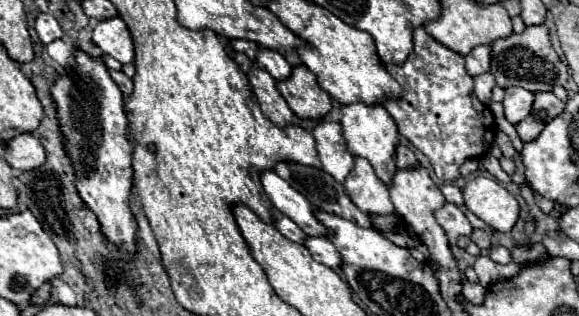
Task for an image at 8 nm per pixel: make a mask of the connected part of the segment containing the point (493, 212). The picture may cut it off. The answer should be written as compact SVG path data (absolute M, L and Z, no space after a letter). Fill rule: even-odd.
M476 176L462 190L464 206L498 232L510 232L518 220L520 206L500 182Z

